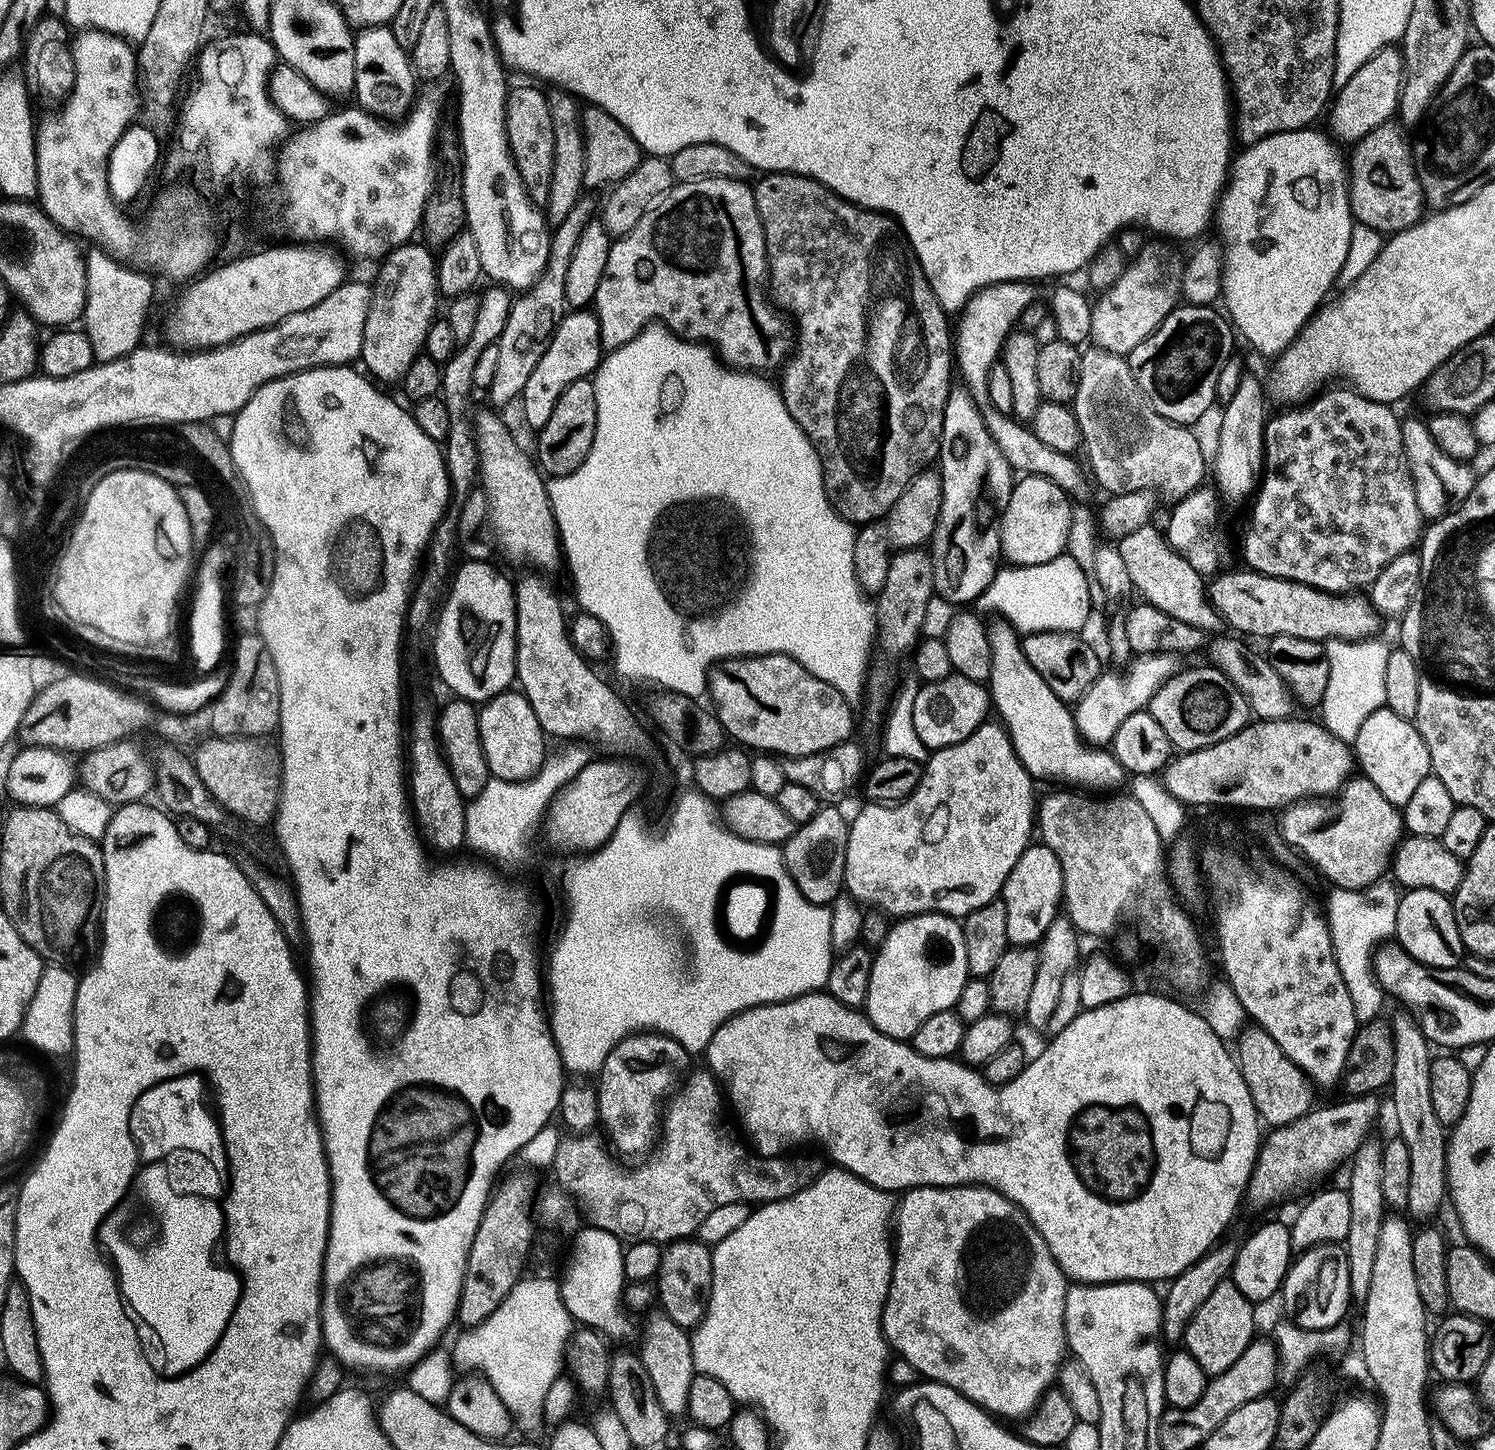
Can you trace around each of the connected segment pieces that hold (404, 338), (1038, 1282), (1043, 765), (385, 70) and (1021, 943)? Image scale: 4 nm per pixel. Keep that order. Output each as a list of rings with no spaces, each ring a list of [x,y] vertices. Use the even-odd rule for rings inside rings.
[[[409,242],[391,249],[383,257],[384,265],[381,266],[380,273],[376,276],[376,284],[371,285],[372,297],[366,314],[366,326],[362,330],[362,350],[359,359],[364,360],[365,366],[363,367],[367,375],[381,385],[392,384],[395,380],[396,383],[403,381],[406,370],[410,370],[410,362],[414,362],[416,357],[421,355],[426,334],[433,320],[438,316],[436,307],[442,302],[440,288],[436,282],[437,257],[428,244],[416,243]]]
[[[965,1184],[958,1188],[910,1188],[899,1197],[898,1207],[894,1212],[892,1277],[880,1325],[888,1340],[889,1349],[920,1371],[925,1381],[945,1384],[958,1390],[993,1417],[1027,1418],[1036,1408],[1036,1403],[1044,1397],[1044,1393],[1057,1383],[1060,1365],[1066,1356],[1064,1302],[1069,1287],[1068,1277],[1050,1254],[1050,1246],[1046,1246],[1040,1231],[1030,1223],[1028,1215],[1017,1204],[1009,1202],[1001,1192],[974,1184]]]
[[[1007,622],[992,624],[990,638],[990,678],[986,687],[993,709],[998,710],[1001,723],[1011,738],[1015,753],[1023,768],[1033,779],[1063,778],[1072,786],[1086,790],[1114,790],[1126,773],[1111,751],[1084,743],[1077,730],[1076,719],[1069,705],[1046,686],[1042,676],[1030,666],[1024,653],[1024,645],[1017,629]],[[1017,636],[1017,637],[1016,637]]]
[[[388,24],[361,28],[355,33],[354,39],[355,103],[377,118],[403,117],[413,107],[418,95],[418,77],[412,69],[409,49],[398,46],[398,38],[394,38]]]
[[[1042,842],[1029,843],[1018,862],[1014,862],[1014,870],[1010,870],[1002,893],[1006,906],[1006,938],[1009,945],[1017,948],[1039,945],[1050,922],[1054,922],[1061,911],[1063,898],[1062,866],[1058,858],[1054,858],[1054,850],[1050,850]]]

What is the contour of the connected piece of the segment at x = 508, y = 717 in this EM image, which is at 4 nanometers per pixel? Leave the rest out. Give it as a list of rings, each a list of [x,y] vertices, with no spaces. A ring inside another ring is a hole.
[[[519,690],[500,692],[496,697],[479,705],[478,730],[486,766],[489,773],[497,781],[523,780],[540,770],[545,759],[544,740],[546,733],[544,727],[538,722],[538,714],[530,706],[530,702]]]

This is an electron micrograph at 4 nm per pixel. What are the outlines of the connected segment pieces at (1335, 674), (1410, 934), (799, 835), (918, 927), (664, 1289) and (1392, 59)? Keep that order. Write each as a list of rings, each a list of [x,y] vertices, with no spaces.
[[[1369,638],[1367,640],[1329,640],[1326,644],[1328,650],[1328,661],[1330,662],[1330,682],[1326,682],[1326,694],[1324,701],[1318,705],[1321,712],[1324,727],[1330,730],[1339,740],[1353,742],[1358,736],[1358,730],[1362,722],[1370,714],[1374,714],[1379,708],[1385,707],[1386,698],[1386,658],[1388,657],[1389,645],[1384,645],[1380,638]]]
[[[1410,888],[1403,893],[1398,902],[1394,940],[1410,958],[1427,968],[1459,968],[1463,961],[1460,959],[1466,956],[1464,943],[1458,934],[1452,901],[1438,890]]]
[[[822,806],[808,822],[792,831],[789,840],[784,841],[784,865],[806,902],[828,906],[845,891],[844,871],[849,823],[849,817],[844,817],[836,806]]]
[[[927,912],[897,919],[872,958],[868,1021],[882,1034],[907,1041],[930,1014],[955,1009],[969,978],[964,929],[957,917]]]
[[[695,1238],[673,1240],[662,1251],[662,1262],[655,1278],[659,1307],[678,1326],[695,1329],[708,1309],[712,1289],[712,1248]]]
[[[1396,46],[1379,49],[1368,62],[1359,67],[1349,82],[1335,93],[1327,113],[1329,116],[1326,125],[1332,139],[1341,145],[1354,146],[1362,138],[1366,138],[1366,134],[1382,126],[1382,122],[1393,119],[1397,115],[1403,84],[1404,60],[1401,49]]]

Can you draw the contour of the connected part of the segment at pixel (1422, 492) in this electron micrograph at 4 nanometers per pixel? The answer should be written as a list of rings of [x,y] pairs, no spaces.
[[[1405,419],[1401,423],[1400,429],[1402,430],[1404,453],[1408,458],[1408,468],[1412,471],[1418,506],[1424,517],[1435,522],[1463,504],[1464,499],[1472,493],[1472,488],[1476,485],[1477,473],[1472,473],[1468,469],[1471,467],[1465,461],[1450,458],[1450,454],[1446,454],[1446,450],[1442,450],[1442,446],[1438,446],[1438,442],[1434,442],[1427,423],[1423,419]]]

